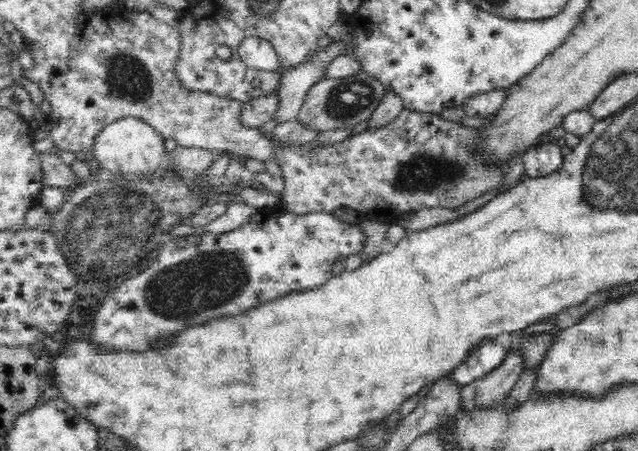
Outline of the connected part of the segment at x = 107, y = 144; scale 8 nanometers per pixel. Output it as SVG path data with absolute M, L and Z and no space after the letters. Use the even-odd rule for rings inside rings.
M135 117L120 118L99 131L93 141L94 157L101 167L120 176L149 176L166 166L164 138L145 120Z

